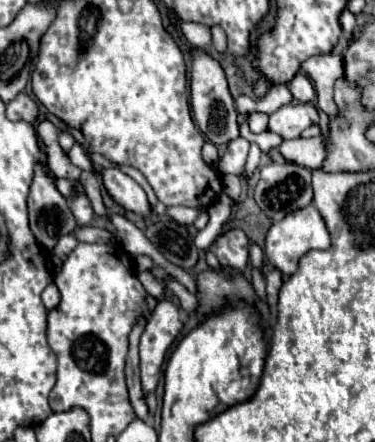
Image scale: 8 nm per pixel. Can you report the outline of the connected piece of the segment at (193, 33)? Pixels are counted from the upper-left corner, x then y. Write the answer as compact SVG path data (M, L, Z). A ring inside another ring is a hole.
M183 21L181 23L181 33L189 43L195 43L197 47L209 47L211 45L211 31L207 25L193 23L193 21Z

